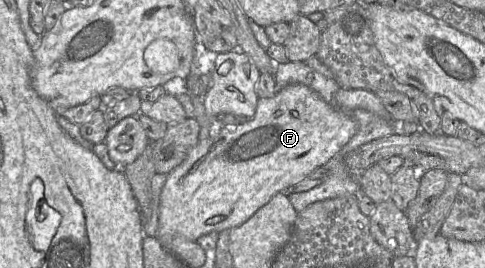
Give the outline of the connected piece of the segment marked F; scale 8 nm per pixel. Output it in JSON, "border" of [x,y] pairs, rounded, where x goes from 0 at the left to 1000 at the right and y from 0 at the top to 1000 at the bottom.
{"border":[[[598,313],[559,366],[534,366],[528,422],[509,451],[460,478],[445,511],[410,522],[384,593],[344,660],[330,728],[324,892],[334,918],[359,884],[404,899],[433,866],[474,858],[505,832],[575,716],[668,619],[736,489],[724,422],[666,373],[625,313]]]}

